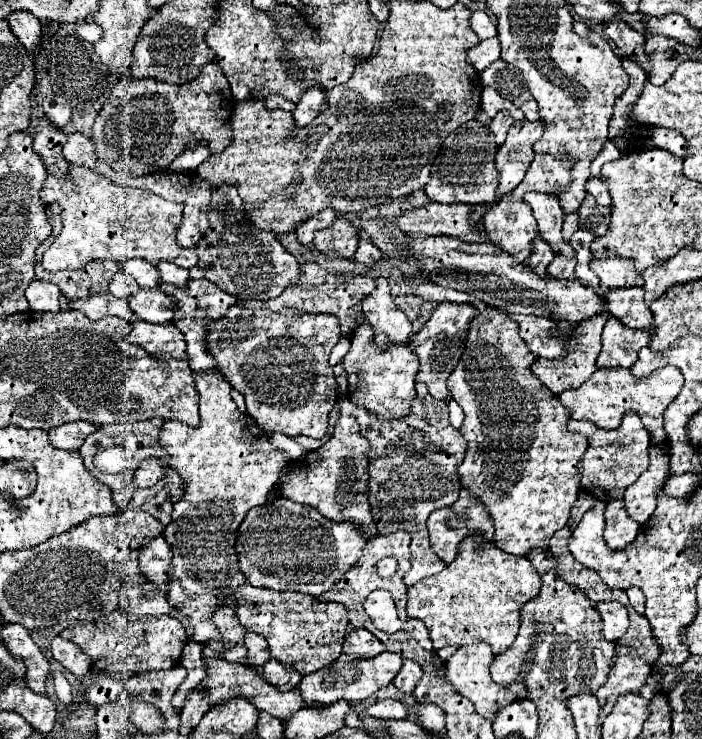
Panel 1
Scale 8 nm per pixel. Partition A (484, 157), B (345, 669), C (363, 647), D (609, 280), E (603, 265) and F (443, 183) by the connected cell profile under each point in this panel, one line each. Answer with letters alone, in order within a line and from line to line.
A F
B
C
D E

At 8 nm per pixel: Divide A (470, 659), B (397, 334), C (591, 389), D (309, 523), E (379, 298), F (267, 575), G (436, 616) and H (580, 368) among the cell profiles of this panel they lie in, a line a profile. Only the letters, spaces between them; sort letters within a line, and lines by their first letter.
A
B E
C
D F
G
H

